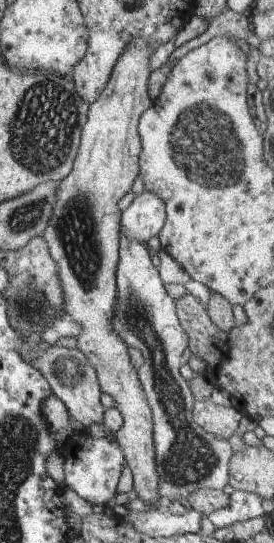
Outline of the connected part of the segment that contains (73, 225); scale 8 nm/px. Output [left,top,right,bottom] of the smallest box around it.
[41,41,159,504]

